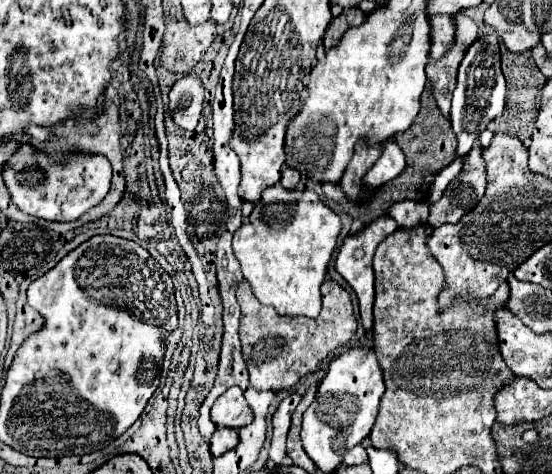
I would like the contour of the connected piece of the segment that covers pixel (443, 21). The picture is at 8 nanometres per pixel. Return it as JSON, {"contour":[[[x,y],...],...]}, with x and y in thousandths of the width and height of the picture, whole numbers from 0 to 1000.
{"contour":[[[781,34],[781,127],[792,127],[803,118],[803,110],[817,97],[817,76],[824,59],[817,59],[817,34]]]}

